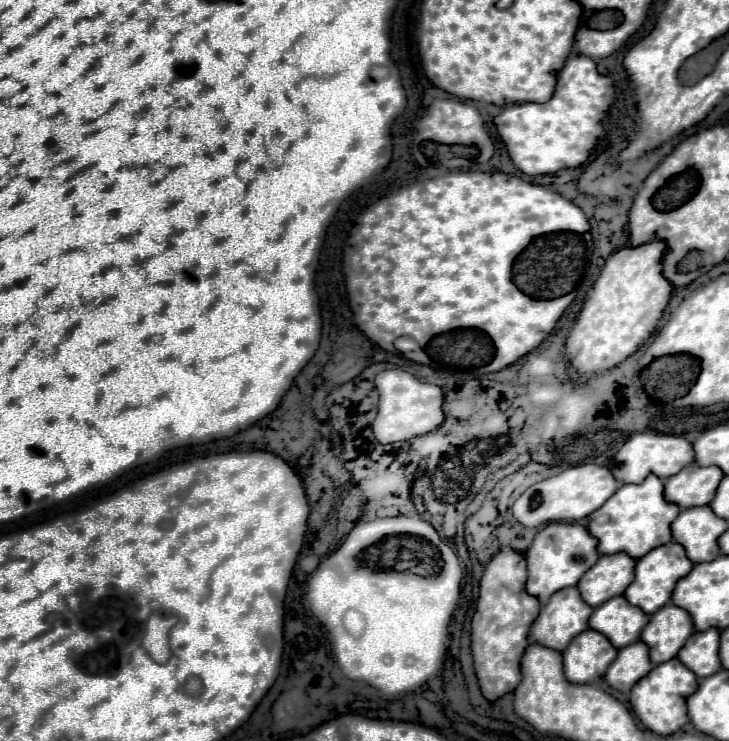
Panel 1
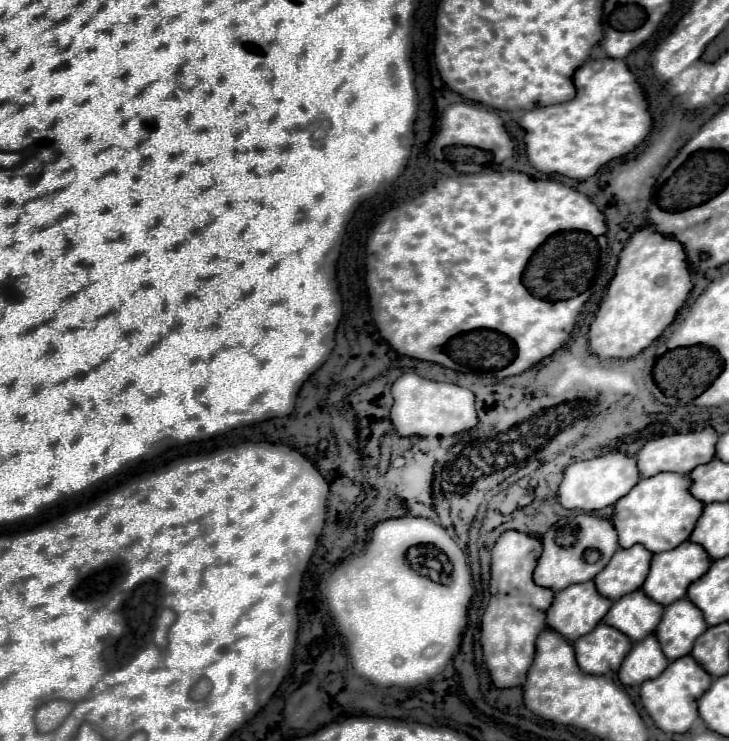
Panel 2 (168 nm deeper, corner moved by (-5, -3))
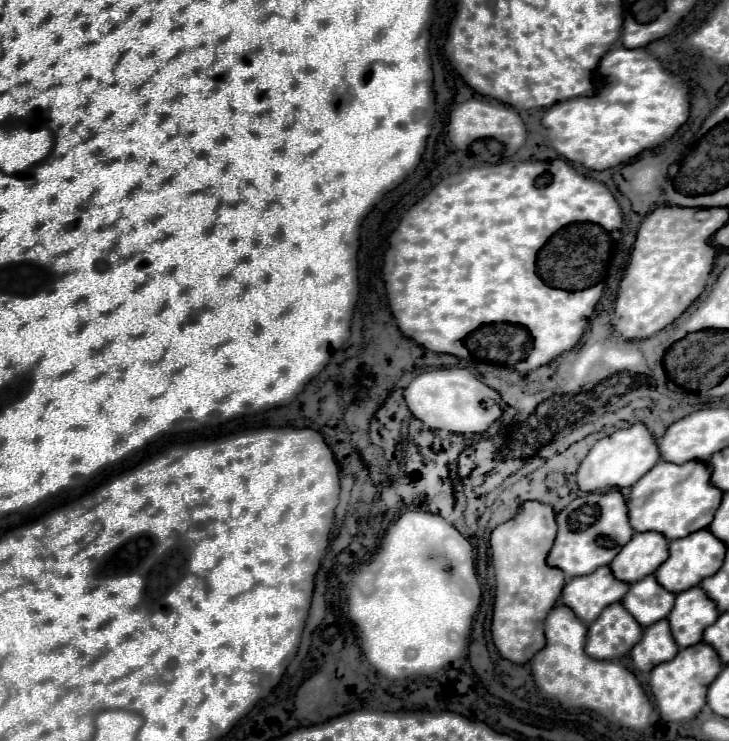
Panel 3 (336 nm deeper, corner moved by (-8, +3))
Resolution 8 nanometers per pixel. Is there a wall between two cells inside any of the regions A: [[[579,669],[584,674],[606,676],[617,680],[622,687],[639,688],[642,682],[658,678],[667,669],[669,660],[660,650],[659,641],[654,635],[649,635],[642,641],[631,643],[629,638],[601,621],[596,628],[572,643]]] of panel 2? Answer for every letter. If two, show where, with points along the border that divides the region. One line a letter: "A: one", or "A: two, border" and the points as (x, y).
A: two, border (632, 643), (616, 671), (616, 677)

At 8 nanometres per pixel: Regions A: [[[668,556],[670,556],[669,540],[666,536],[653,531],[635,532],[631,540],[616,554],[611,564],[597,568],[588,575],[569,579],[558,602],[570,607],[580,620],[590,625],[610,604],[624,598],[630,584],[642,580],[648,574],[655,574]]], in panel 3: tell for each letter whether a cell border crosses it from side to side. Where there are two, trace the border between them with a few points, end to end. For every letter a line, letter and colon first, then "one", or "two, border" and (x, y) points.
A: two, border (609, 564), (613, 574), (629, 584)

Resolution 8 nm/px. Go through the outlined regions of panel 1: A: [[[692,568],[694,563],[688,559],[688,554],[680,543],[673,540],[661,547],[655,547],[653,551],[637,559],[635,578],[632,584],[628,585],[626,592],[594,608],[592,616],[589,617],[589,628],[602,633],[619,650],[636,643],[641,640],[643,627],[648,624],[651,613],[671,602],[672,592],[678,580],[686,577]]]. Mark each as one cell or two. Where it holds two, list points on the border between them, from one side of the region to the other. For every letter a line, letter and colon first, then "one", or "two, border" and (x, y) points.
A: two, border (624, 594), (629, 602), (639, 606), (649, 615)

